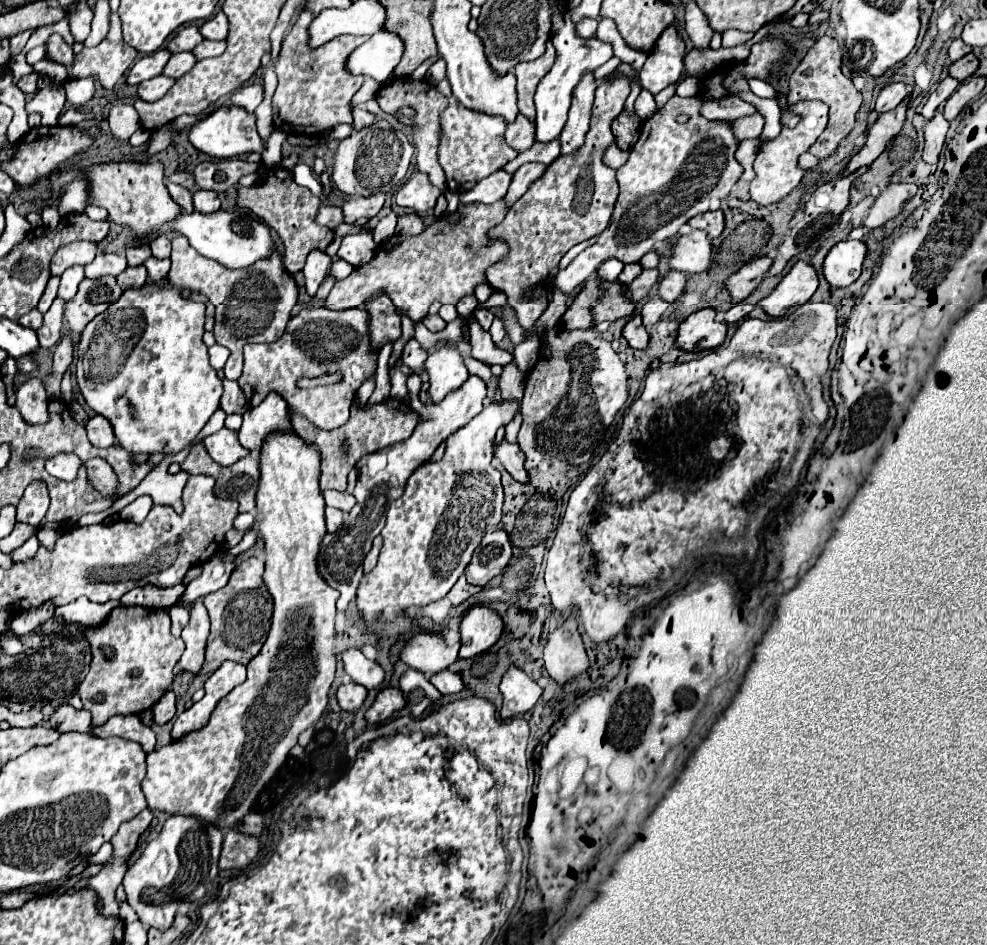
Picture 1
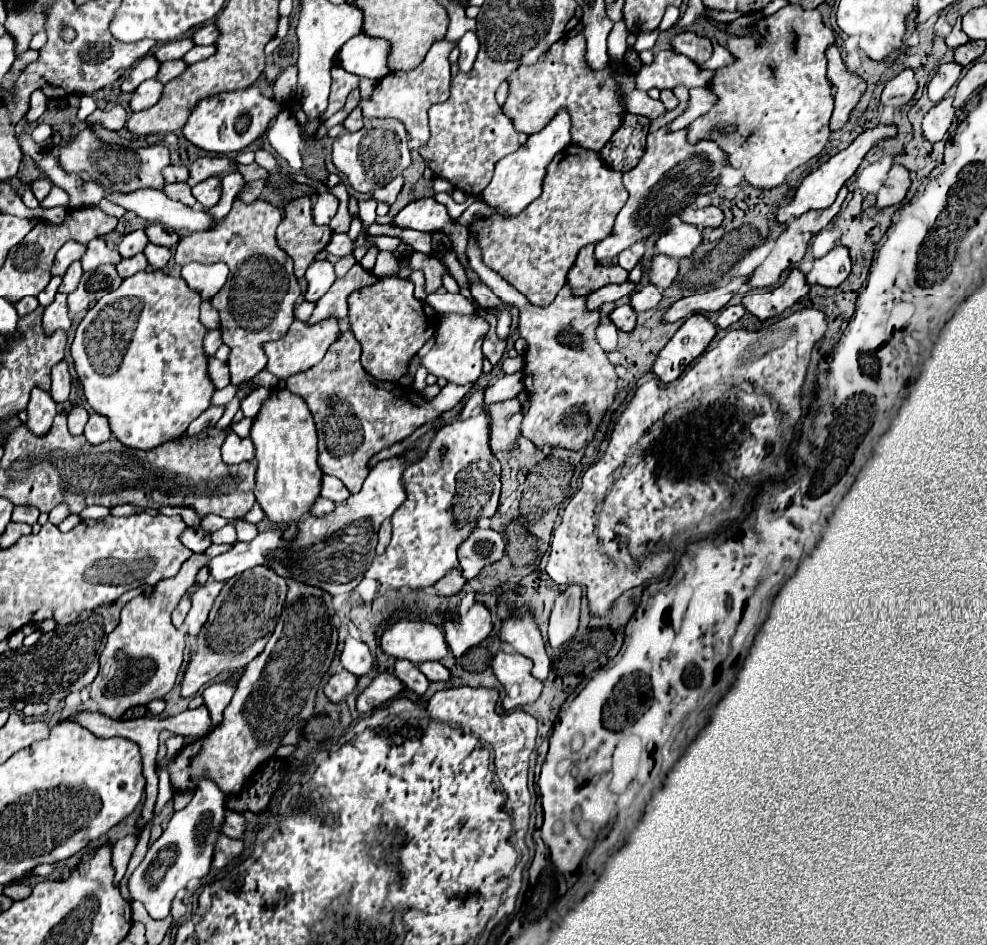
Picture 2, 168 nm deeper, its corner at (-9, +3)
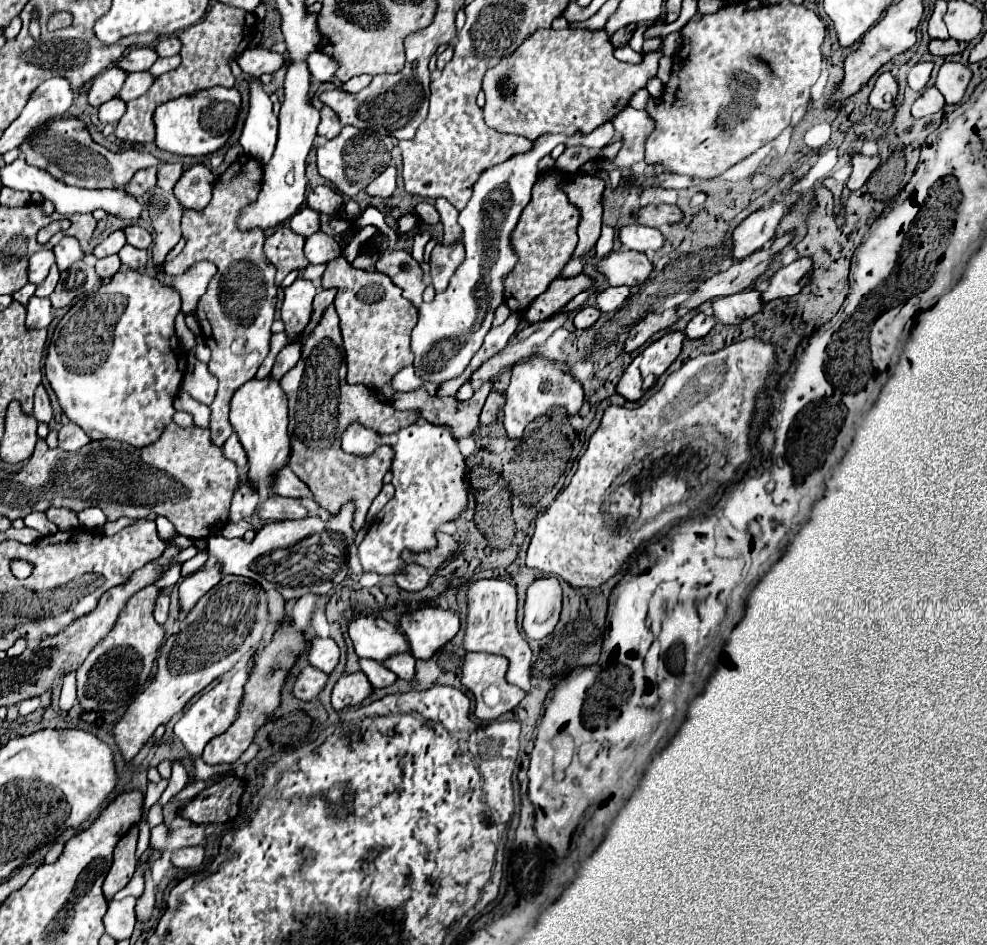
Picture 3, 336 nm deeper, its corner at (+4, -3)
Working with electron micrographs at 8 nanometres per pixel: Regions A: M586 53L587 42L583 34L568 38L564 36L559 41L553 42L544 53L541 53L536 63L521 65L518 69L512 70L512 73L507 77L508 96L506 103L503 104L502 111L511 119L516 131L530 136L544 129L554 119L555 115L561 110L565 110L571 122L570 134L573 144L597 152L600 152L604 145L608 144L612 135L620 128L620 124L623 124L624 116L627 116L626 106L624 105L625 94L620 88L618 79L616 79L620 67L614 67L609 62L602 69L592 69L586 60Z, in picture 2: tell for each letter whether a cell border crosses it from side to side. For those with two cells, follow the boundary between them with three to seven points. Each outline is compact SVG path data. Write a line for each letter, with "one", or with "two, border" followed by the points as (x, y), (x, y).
A: one

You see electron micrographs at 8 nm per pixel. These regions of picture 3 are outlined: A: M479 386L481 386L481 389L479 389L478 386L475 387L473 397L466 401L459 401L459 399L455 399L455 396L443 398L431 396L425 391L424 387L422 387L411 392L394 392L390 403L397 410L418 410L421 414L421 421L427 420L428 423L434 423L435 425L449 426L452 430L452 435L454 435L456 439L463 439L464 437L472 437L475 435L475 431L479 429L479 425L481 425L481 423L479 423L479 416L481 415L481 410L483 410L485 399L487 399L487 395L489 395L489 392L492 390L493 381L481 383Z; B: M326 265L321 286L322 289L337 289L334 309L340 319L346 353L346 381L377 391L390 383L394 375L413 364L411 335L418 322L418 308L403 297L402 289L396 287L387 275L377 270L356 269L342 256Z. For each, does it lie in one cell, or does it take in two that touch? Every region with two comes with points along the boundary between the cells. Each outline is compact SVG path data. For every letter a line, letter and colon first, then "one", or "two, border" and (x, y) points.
A: one
B: one

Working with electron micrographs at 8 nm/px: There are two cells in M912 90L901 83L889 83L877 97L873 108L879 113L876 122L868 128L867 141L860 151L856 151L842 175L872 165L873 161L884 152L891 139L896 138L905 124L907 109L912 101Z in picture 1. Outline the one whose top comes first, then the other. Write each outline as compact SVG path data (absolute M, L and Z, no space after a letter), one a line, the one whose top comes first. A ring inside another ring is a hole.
M901 82L889 83L881 89L873 108L878 113L890 112L894 108L898 108L901 101L910 94L912 94L912 90L908 89L905 84Z
M912 94L907 95L898 108L890 112L879 113L876 122L868 128L867 141L864 146L850 157L850 161L840 174L846 175L861 167L872 165L873 161L884 152L891 139L896 138L901 132L911 99Z

